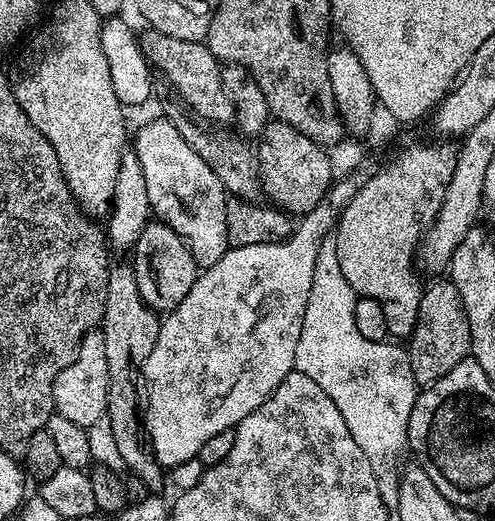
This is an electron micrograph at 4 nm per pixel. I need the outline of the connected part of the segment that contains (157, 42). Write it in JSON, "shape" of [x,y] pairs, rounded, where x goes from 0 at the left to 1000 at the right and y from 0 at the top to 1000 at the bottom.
{"shape":[[[305,52],[293,54],[293,58],[293,63],[281,65],[291,111],[321,146],[325,140],[356,169],[360,184],[372,186],[370,200],[398,226],[410,228],[414,234],[434,236],[444,244],[467,242],[477,228],[477,207],[444,150],[446,119],[436,115],[436,107],[424,100],[418,84],[412,79],[352,75],[343,67],[327,67]]]}

